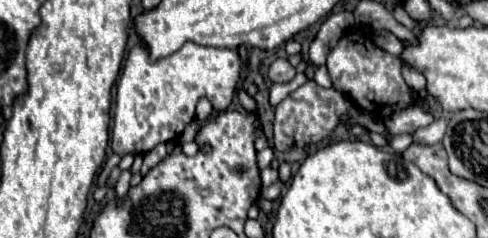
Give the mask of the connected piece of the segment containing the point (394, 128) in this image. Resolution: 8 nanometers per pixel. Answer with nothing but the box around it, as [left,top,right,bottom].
[386,106,434,138]

